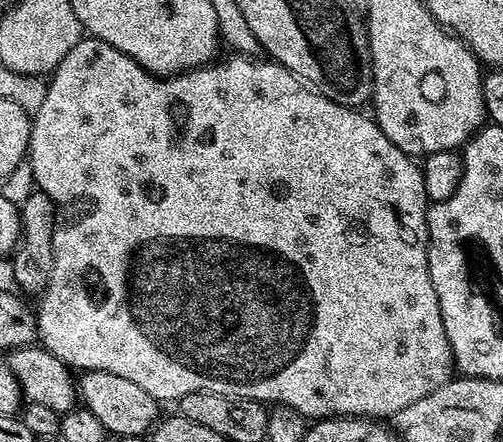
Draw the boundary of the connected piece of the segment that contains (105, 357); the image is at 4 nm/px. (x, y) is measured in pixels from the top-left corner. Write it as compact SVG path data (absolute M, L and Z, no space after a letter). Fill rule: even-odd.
M82 37L75 45L75 49L71 49L71 53L67 53L67 57L63 57L63 61L51 72L43 105L39 106L38 111L31 115L27 167L33 170L33 179L37 182L34 184L40 191L50 195L54 203L58 205L81 203L85 199L89 208L82 215L75 216L70 223L65 223L62 227L60 224L53 232L53 252L55 253L53 272L48 285L39 296L41 304L36 304L35 307L37 339L40 346L45 347L52 355L68 363L70 368L81 371L106 371L107 373L116 373L119 377L127 377L127 381L135 381L135 385L147 389L147 393L151 393L151 397L155 397L159 401L165 401L165 399L180 401L183 397L187 397L187 393L210 391L211 393L233 395L237 399L257 399L266 405L299 409L299 413L303 413L306 420L309 421L334 417L368 417L374 421L388 420L395 413L399 413L399 409L407 409L407 405L419 401L419 397L427 397L427 393L435 393L435 389L439 389L439 385L448 383L455 375L453 350L447 341L447 329L443 329L439 297L435 297L435 285L431 285L429 217L425 197L425 182L421 176L420 166L407 152L392 143L383 133L383 129L379 129L376 119L370 117L364 110L344 107L331 101L326 95L321 94L320 91L306 83L304 79L287 70L282 63L236 53L230 54L228 57L230 59L223 60L224 58L222 58L220 61L214 61L206 66L183 71L179 75L162 77L143 70L134 59L127 57L127 53L119 53L119 49L107 45L103 40ZM89 275L97 282L98 299L92 299L89 296Z

